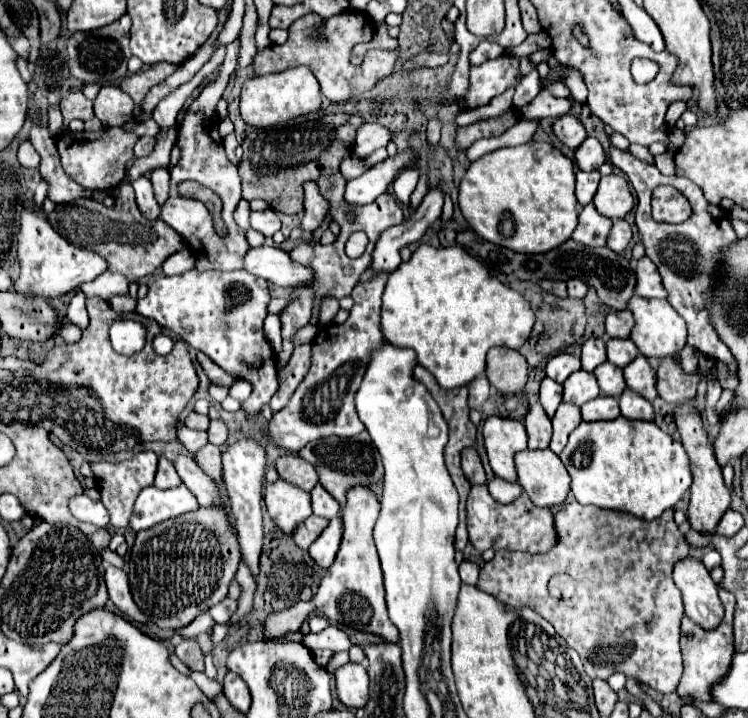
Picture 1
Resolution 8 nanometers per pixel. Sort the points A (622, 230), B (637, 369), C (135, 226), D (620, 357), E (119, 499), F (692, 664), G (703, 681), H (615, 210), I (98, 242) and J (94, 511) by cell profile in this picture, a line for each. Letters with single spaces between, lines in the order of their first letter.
A
B
C I
D
E
F G
H
J

